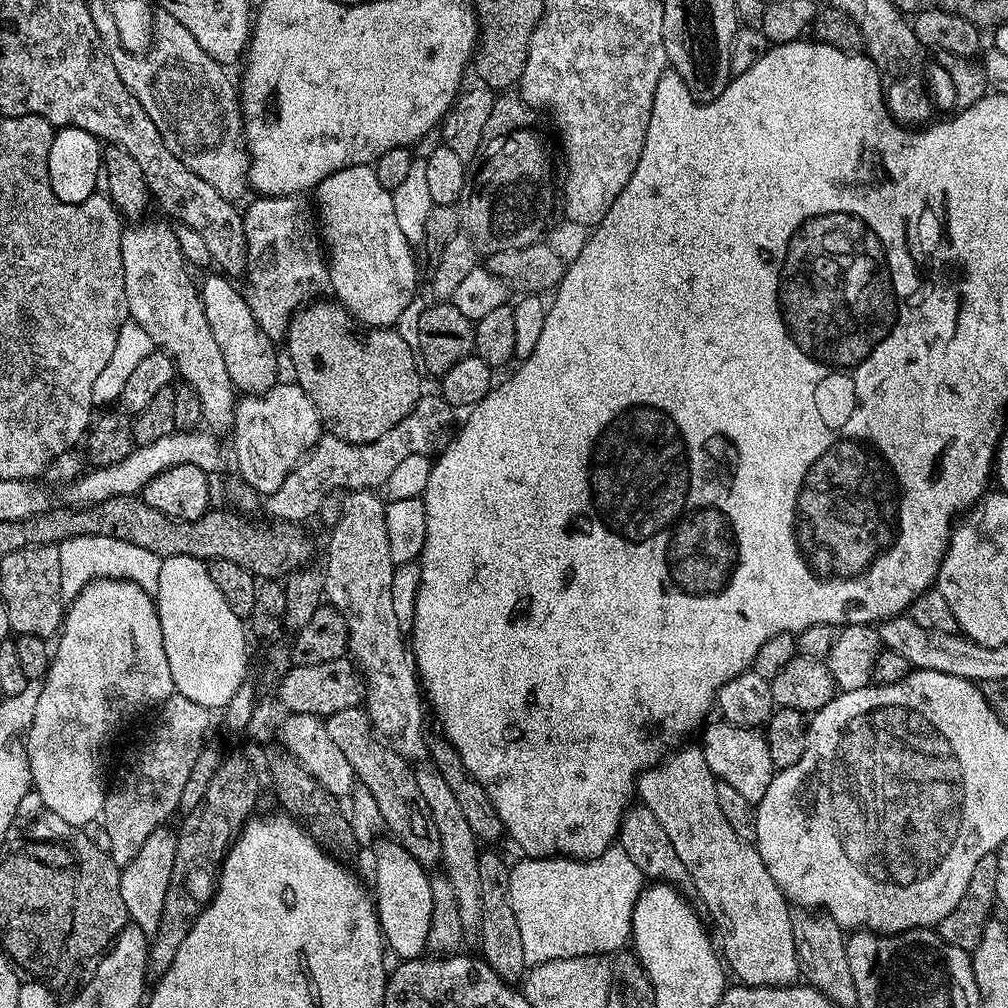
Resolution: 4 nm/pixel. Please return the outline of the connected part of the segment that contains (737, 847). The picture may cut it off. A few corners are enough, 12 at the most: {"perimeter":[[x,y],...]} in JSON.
{"perimeter":[[703,747],[636,781],[739,983],[801,979],[789,901]]}

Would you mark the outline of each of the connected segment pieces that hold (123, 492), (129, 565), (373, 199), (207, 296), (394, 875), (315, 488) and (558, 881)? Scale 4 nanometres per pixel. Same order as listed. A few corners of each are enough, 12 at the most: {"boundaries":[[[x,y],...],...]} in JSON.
{"boundaries":[[[177,430],[63,485],[63,503],[89,508],[134,496],[183,464],[209,474],[220,448],[208,430]],[[75,536],[64,548],[65,601],[97,578],[155,593],[161,557],[130,542]],[[359,164],[314,189],[331,295],[393,327],[418,256]],[[223,274],[200,301],[237,393],[278,383],[277,345]],[[398,843],[376,848],[376,917],[400,960],[425,955],[430,876]],[[424,394],[382,438],[321,435],[267,497],[304,522],[330,491],[379,489],[410,454],[432,458],[454,410]],[[626,850],[520,858],[529,965],[629,943],[646,877]]]}

